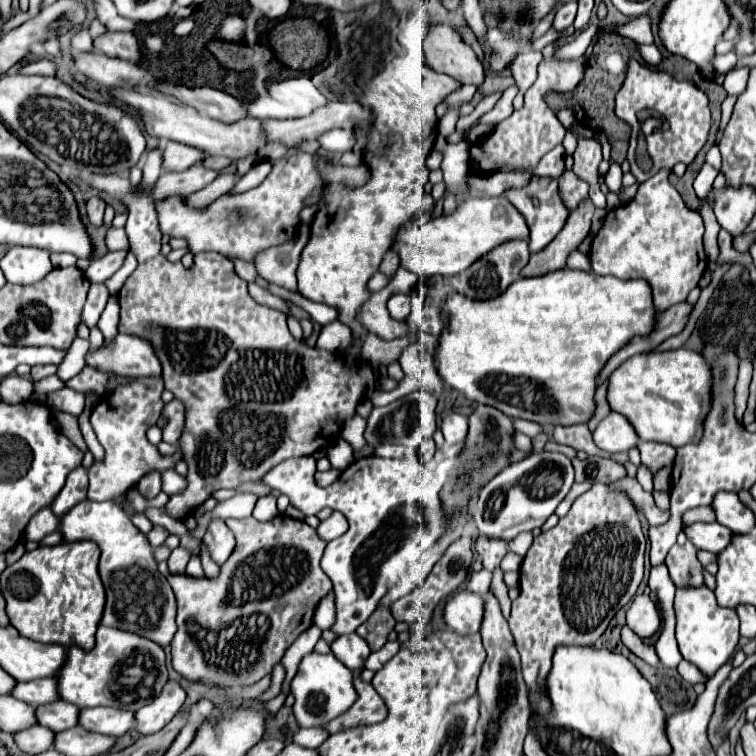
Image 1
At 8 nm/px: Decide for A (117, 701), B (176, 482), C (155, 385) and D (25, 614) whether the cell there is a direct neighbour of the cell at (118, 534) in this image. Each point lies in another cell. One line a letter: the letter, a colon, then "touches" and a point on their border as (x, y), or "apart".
A: touches (134, 633)
B: apart
C: touches (99, 501)
D: touches (97, 568)

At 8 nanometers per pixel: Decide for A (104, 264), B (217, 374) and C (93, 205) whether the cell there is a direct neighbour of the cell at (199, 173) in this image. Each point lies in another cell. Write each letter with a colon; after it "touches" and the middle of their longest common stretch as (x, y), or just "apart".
A: apart
B: touches (152, 198)
C: apart

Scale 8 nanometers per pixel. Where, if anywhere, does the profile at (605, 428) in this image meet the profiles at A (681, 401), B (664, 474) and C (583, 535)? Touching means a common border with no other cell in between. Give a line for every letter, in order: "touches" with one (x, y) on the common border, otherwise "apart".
A: touches (628, 423)
B: apart
C: apart

